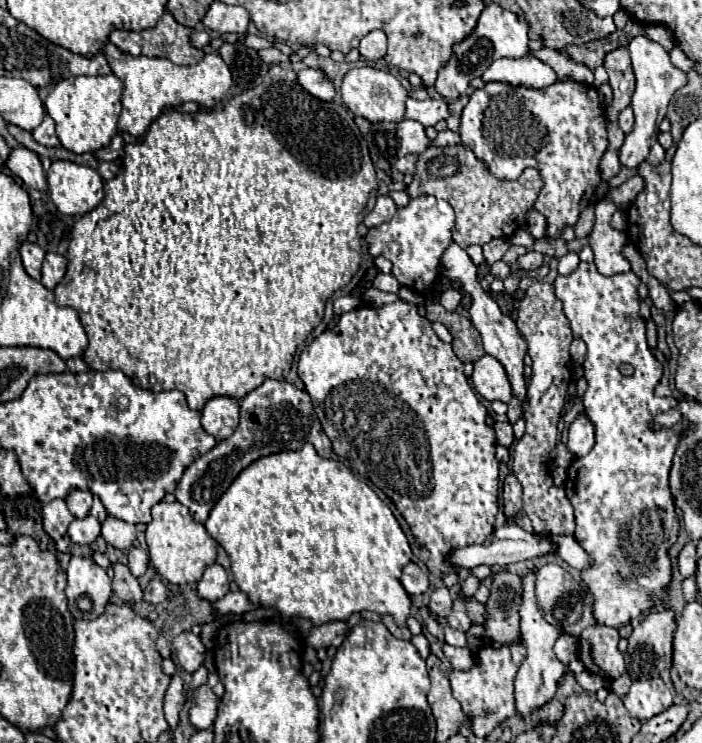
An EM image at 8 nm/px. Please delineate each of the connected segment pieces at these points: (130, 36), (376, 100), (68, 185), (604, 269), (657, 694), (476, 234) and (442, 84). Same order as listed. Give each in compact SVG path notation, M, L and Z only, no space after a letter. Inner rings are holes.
M170 12L162 16L162 20L150 28L140 32L114 30L110 34L112 44L122 52L132 56L150 56L150 58L168 58L174 64L196 64L204 54L198 48L192 48L188 42L188 34L192 28L180 26Z
M370 66L352 68L342 82L342 100L356 114L370 122L402 122L404 120L404 100L408 100L408 90L400 84L396 76Z
M54 160L46 172L48 192L62 214L76 216L92 212L104 200L104 180L98 170L68 160Z
M600 200L596 206L596 224L590 234L590 248L594 252L594 264L600 274L614 276L630 270L630 262L622 256L622 248L628 242L626 234L610 228L610 216L616 212L616 206L610 200Z
M646 678L636 680L630 686L628 696L624 698L624 706L630 716L638 720L648 720L660 712L664 712L672 704L672 694L662 682L662 678Z
M464 144L446 148L430 146L426 152L422 152L414 176L422 186L430 186L436 198L446 200L454 208L454 242L462 248L468 248L472 244L484 246L494 238L510 240L516 230L526 226L528 212L534 210L534 202L542 188L542 178L534 168L526 168L524 174L514 182L492 176L490 168L478 160L474 152Z
M490 2L484 12L480 14L480 20L474 28L474 32L460 44L454 46L454 54L450 58L450 62L440 70L438 74L438 80L436 80L436 90L440 96L444 98L458 98L460 94L466 92L468 84L482 76L484 70L496 60L496 58L522 58L530 52L528 44L530 44L530 26L528 26L528 20L524 20L522 16L516 16L514 12L508 12L504 8L500 8L498 4Z

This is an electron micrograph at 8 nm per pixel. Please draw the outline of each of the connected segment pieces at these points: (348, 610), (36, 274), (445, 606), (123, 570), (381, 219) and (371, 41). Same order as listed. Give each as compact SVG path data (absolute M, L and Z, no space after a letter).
M308 442L300 450L282 450L278 454L268 454L268 456L262 456L260 460L254 460L248 468L244 468L234 478L230 488L220 496L220 500L212 508L204 526L206 526L208 534L230 556L230 570L234 574L234 582L238 584L238 588L242 592L248 594L252 604L260 602L262 606L274 606L282 612L282 616L310 618L316 626L326 624L326 622L334 622L334 620L348 620L350 614L362 612L362 610L372 610L372 612L378 612L380 616L390 614L390 616L394 616L394 622L400 628L406 626L406 618L410 614L410 596L404 592L404 588L400 584L400 572L412 560L412 550L410 550L410 544L408 544L398 520L394 518L392 510L378 498L378 494L366 482L360 482L358 478L354 478L354 474L342 462L318 456L316 448Z
M24 242L20 246L20 256L22 256L22 262L24 262L24 268L26 268L28 276L34 278L34 280L40 280L40 268L42 268L46 252L38 244Z
M436 588L430 596L430 604L428 608L438 614L438 616L448 616L452 612L452 596L448 592L448 588Z
M112 564L114 568L114 580L112 580L112 590L122 602L136 602L142 598L142 588L138 584L138 578L132 576L130 568L126 564Z
M380 194L380 196L376 198L374 210L368 212L368 216L364 218L364 224L366 224L366 228L376 228L376 226L388 222L394 214L396 214L396 204L392 202L392 198Z
M374 30L374 32L366 34L360 40L360 48L358 50L366 60L380 60L386 54L386 36L384 36L384 32Z

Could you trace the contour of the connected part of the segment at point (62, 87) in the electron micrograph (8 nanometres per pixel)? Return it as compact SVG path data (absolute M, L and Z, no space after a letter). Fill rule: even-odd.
M74 76L60 80L48 94L44 106L46 112L56 122L56 136L60 138L66 150L76 154L96 152L106 148L114 134L118 134L118 116L122 112L120 106L122 82L114 76Z

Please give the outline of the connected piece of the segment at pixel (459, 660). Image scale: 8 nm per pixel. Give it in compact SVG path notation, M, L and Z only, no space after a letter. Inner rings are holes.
M445 643L443 652L451 663L453 669L469 670L474 665L475 658L468 647L454 647Z

